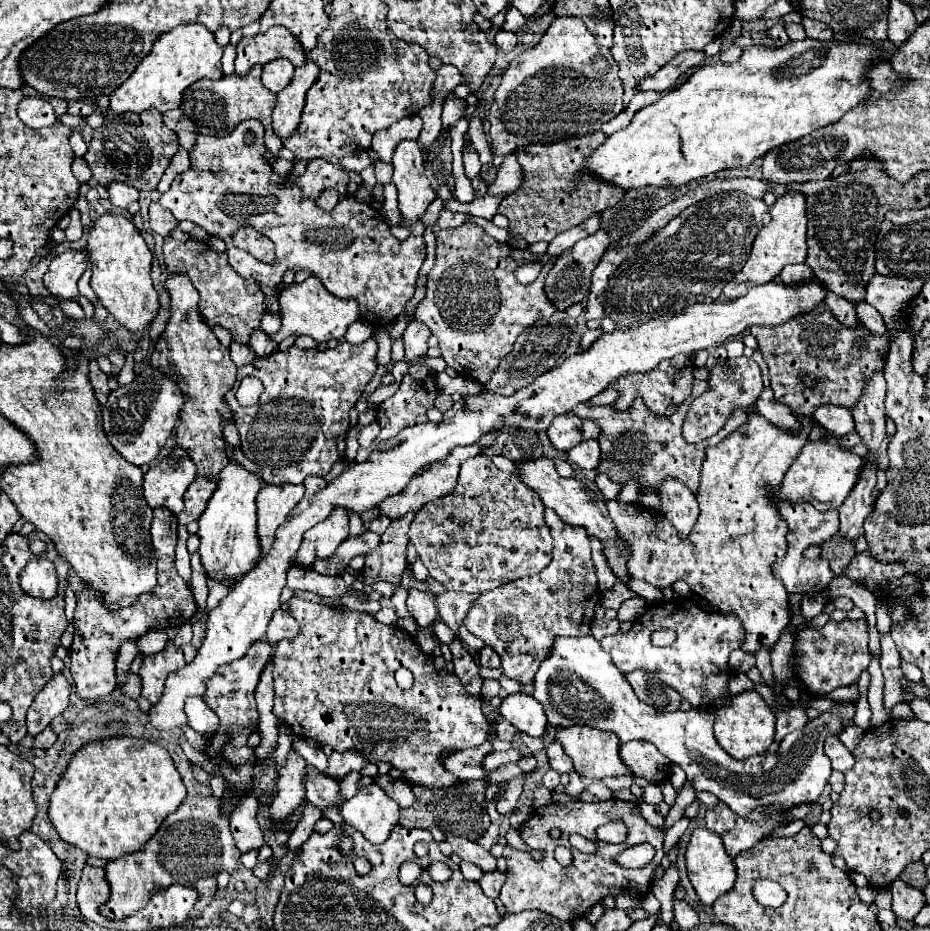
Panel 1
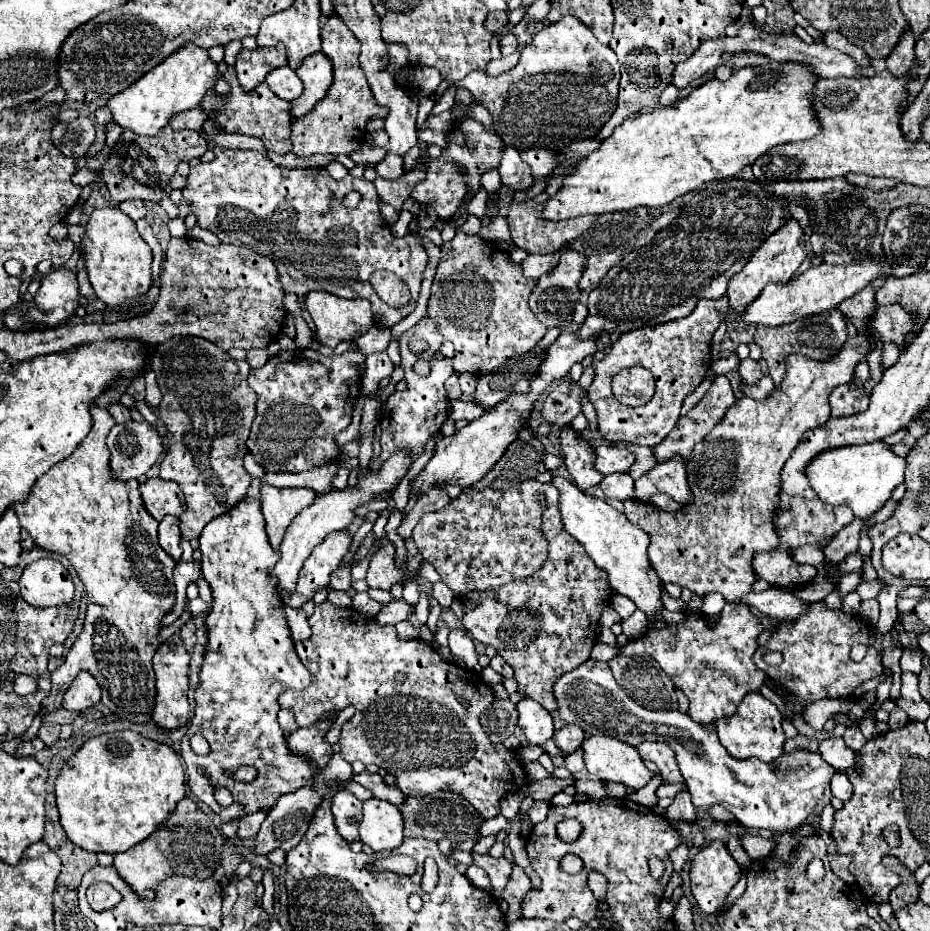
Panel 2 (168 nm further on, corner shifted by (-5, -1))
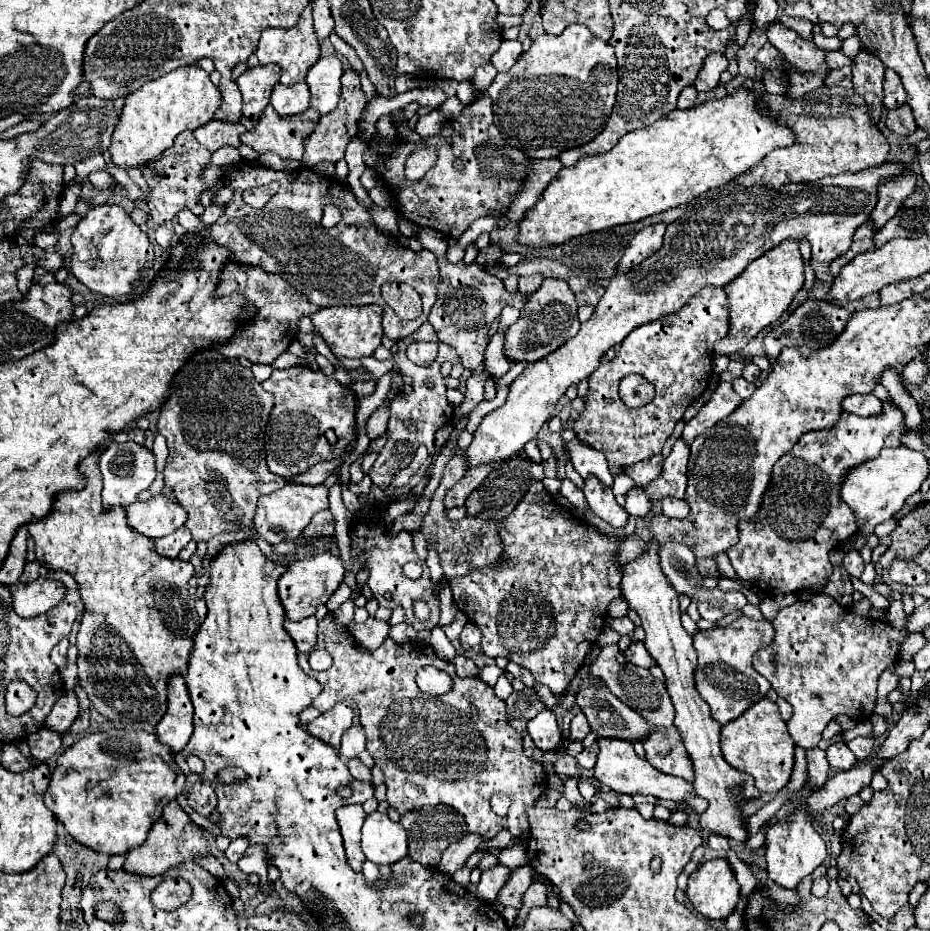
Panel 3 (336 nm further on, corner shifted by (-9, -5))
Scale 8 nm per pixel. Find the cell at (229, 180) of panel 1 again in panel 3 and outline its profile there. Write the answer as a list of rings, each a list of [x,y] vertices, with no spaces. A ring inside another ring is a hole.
[[[240,162],[224,168],[228,172],[222,178],[224,184],[234,190],[234,198],[228,202],[224,216],[220,216],[210,230],[212,238],[232,250],[240,262],[282,276],[288,284],[292,284],[294,290],[304,294],[320,308],[380,304],[384,308],[384,336],[392,340],[402,340],[408,334],[414,334],[428,320],[428,312],[436,302],[440,282],[436,256],[428,250],[412,252],[410,248],[402,248],[394,236],[390,238],[376,232],[368,210],[356,202],[350,188],[340,186],[338,194],[334,196],[334,180],[318,176],[310,168],[300,168],[296,174],[266,170],[252,162]],[[274,180],[280,184],[280,188],[270,198],[270,212],[244,204],[242,192],[246,188],[268,186]],[[326,204],[334,204],[342,212],[342,220],[328,230],[320,224]],[[386,282],[406,282],[420,294],[424,310],[416,320],[402,320],[384,302],[380,288]]]

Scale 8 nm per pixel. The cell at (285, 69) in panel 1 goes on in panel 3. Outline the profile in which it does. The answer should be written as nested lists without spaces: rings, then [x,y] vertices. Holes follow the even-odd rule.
[[[296,82],[292,86],[276,84],[270,96],[270,104],[278,116],[298,116],[310,108],[310,92],[306,82]]]

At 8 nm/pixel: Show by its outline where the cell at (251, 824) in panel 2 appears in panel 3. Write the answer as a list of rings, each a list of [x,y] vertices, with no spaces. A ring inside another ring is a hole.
[[[238,838],[238,840],[232,840],[230,842],[230,846],[228,846],[228,850],[224,854],[226,854],[226,858],[230,862],[238,862],[238,858],[244,856],[246,848],[248,848],[248,840],[246,838]]]

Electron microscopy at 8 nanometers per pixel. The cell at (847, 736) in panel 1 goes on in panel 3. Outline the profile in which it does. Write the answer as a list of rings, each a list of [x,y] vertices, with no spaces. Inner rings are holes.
[[[858,736],[858,738],[854,738],[854,740],[848,742],[848,748],[854,752],[854,756],[856,756],[858,760],[864,760],[864,758],[868,758],[868,756],[872,754],[876,742],[878,742],[876,738],[864,738],[864,736]]]

